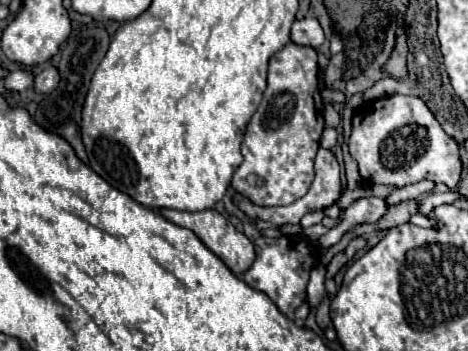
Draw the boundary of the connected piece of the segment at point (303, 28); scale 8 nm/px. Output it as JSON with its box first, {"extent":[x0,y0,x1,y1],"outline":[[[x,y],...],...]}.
{"extent":[292,17,324,49],"outline":[[[306,17],[302,21],[294,21],[292,41],[296,45],[310,45],[310,47],[318,49],[324,43],[324,31],[314,17]]]}

